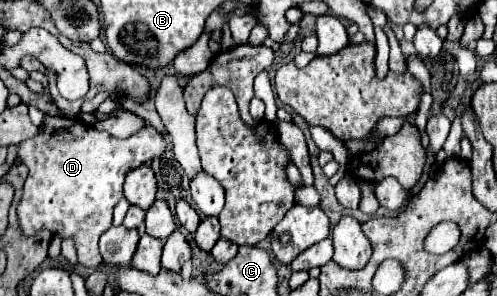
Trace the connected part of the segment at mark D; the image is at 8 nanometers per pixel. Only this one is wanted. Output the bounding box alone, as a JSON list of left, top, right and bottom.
[16,117,168,269]

